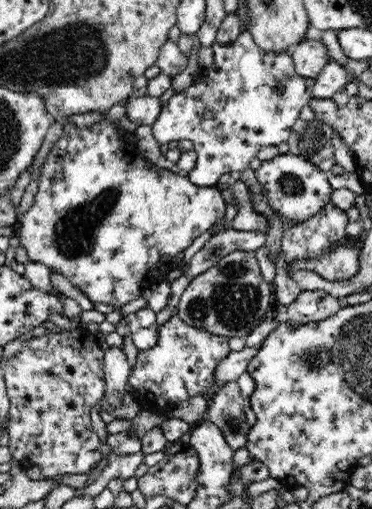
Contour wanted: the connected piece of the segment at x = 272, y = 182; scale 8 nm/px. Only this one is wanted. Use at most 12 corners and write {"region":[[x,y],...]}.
{"region":[[293,153],[255,175],[288,227],[331,202],[327,173]]}

